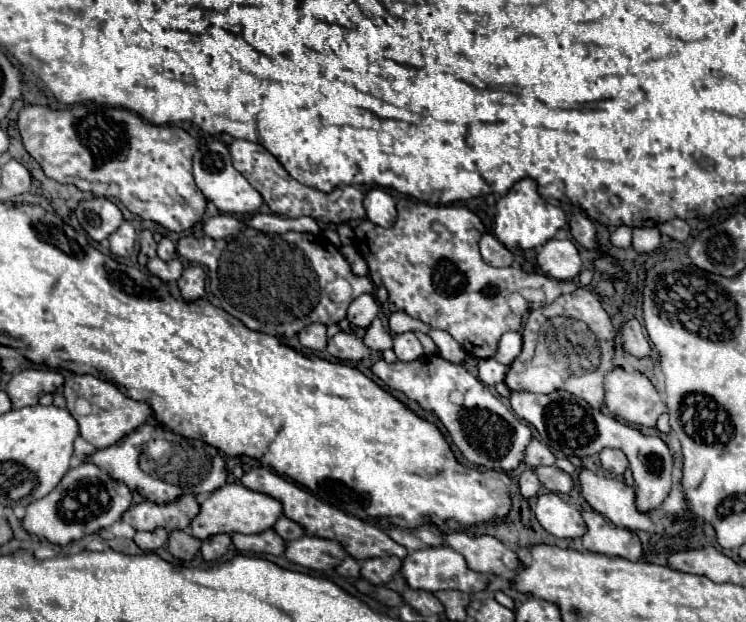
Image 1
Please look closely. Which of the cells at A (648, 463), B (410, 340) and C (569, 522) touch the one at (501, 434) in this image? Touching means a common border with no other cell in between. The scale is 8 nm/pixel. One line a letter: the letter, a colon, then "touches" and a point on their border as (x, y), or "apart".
A: touches (517, 415)
B: touches (412, 360)
C: apart

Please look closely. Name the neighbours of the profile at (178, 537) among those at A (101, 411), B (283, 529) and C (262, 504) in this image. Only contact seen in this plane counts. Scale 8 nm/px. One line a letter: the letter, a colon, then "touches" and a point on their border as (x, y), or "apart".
A: apart
B: apart
C: touches (194, 535)

